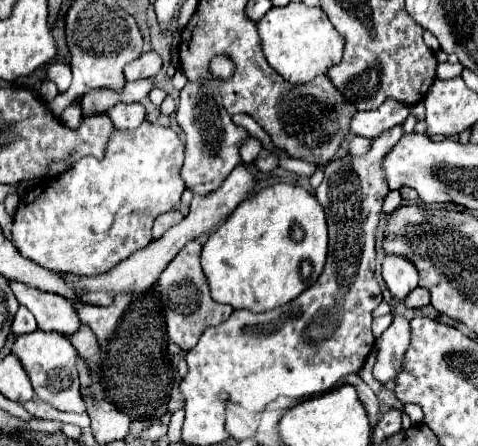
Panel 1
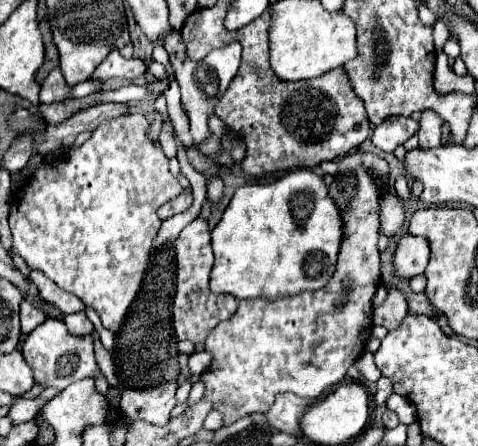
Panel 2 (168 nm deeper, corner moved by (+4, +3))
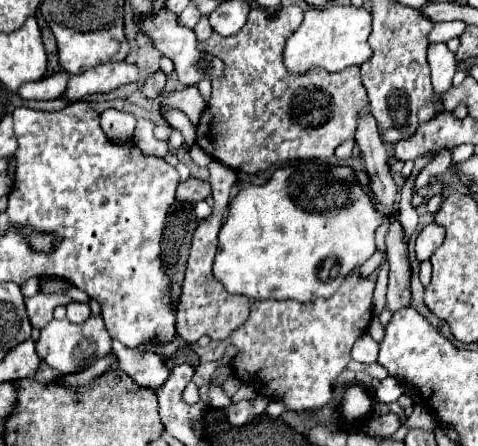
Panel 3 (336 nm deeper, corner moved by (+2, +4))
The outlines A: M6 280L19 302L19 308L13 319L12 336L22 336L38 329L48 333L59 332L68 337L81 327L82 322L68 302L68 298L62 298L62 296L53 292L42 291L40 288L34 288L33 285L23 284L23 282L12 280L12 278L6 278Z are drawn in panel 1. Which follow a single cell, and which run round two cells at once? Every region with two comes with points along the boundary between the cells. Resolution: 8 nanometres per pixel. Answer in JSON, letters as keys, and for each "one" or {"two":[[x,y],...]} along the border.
{"A":{"two":[[19,305],[22,304],[30,312],[38,328]]}}

